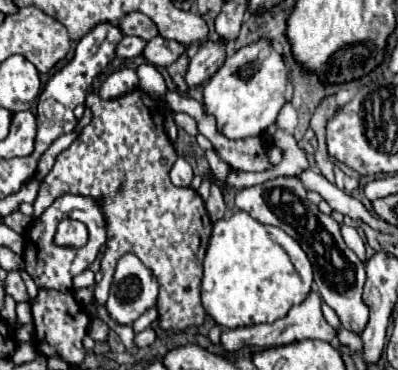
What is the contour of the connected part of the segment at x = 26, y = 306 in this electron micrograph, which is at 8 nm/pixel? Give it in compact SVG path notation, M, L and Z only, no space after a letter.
M20 302L16 308L18 314L18 326L24 326L28 322L32 322L32 310L30 310L30 302Z

